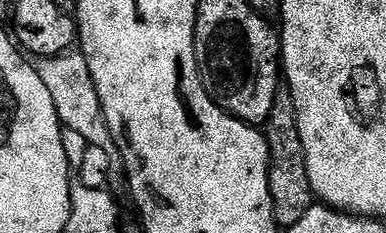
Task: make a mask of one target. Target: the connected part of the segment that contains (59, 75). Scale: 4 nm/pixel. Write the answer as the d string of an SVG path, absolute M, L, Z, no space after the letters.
M70 50L58 56L44 57L36 65L39 78L47 85L51 99L55 101L57 117L65 128L76 130L83 138L87 138L89 146L100 146L111 161L110 181L125 180L125 163L121 157L119 146L103 118L103 106L99 102L99 94L95 90L95 82L91 78L91 70L87 67L87 58L79 50Z

